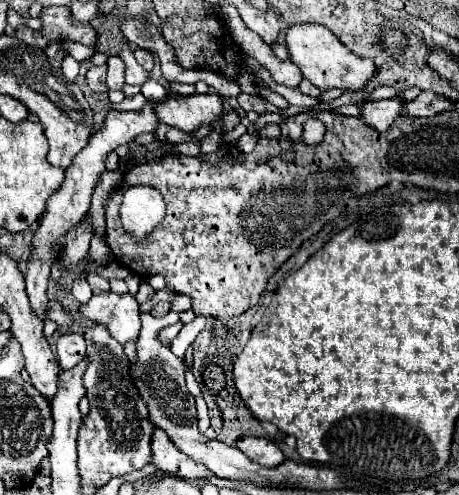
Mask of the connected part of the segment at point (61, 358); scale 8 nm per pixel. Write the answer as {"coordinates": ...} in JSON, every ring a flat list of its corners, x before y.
{"coordinates":[[63,334,57,342,57,362,61,370,71,370,85,358,85,340,81,334]]}

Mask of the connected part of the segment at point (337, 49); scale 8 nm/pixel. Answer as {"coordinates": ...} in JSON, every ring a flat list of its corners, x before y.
{"coordinates":[[299,24,295,28,289,28,287,48,291,54,291,62,297,64,301,74,319,90,339,88,343,92,359,92,365,90,365,84,375,76,373,60,355,56,349,48,343,48,343,44,335,40,335,34,327,32,327,28,319,28,319,24]]}

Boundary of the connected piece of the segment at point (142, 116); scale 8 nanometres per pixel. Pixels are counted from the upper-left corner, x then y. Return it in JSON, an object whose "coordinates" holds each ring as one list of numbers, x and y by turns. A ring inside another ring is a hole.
{"coordinates":[[147,102,141,110,135,112,117,112,117,110,109,110,101,130,97,130,87,148,83,148,83,152,79,152,79,156,75,156,73,164,65,170,65,182,63,186,47,200,47,208,41,216,39,228,33,236,33,248,29,252,29,260,27,260,27,274,25,274,25,282,27,282,27,296,31,302,33,312,43,318,45,316,45,306,47,306,47,282,49,282,49,268,55,262,55,254,59,252,59,246,65,244,65,236,71,228,75,228,75,224,79,224,83,220,83,214,87,214,89,206,91,206,91,196,93,190,97,186,97,180,101,178,101,174,107,170,105,168,105,158,109,152,113,152,117,146,129,144,137,134,143,132,153,132,159,124,159,118,155,114,155,102]]}

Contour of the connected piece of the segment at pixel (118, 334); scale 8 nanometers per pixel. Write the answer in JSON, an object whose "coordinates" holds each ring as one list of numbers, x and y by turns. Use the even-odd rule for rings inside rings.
{"coordinates":[[101,292,93,296,87,304,81,306,81,314,91,322,107,324,113,338,121,344,127,340,137,340,141,330,139,308,133,294,115,294,115,292]]}

